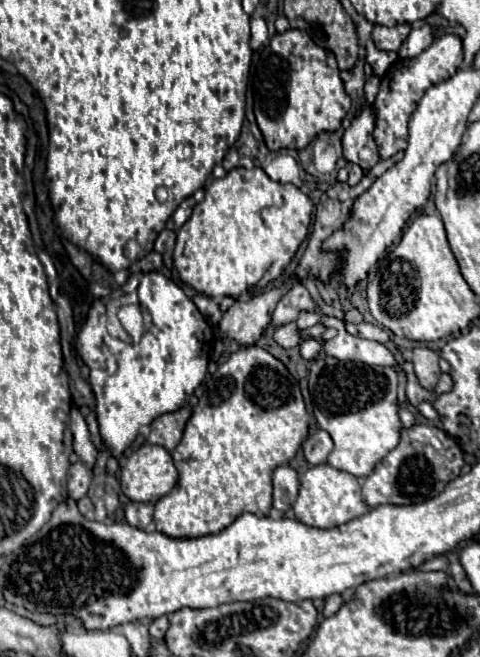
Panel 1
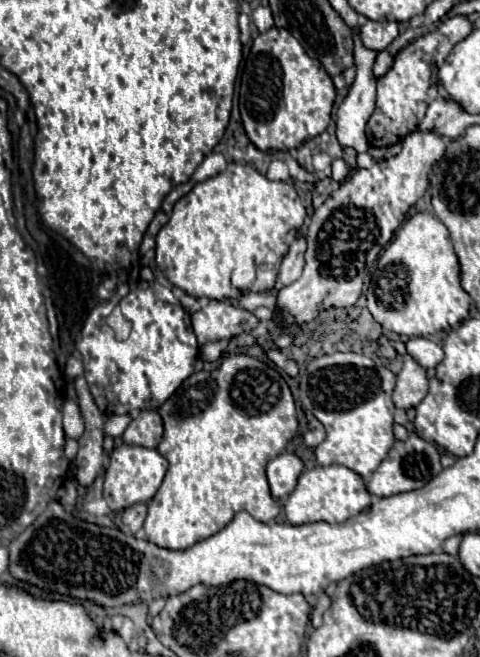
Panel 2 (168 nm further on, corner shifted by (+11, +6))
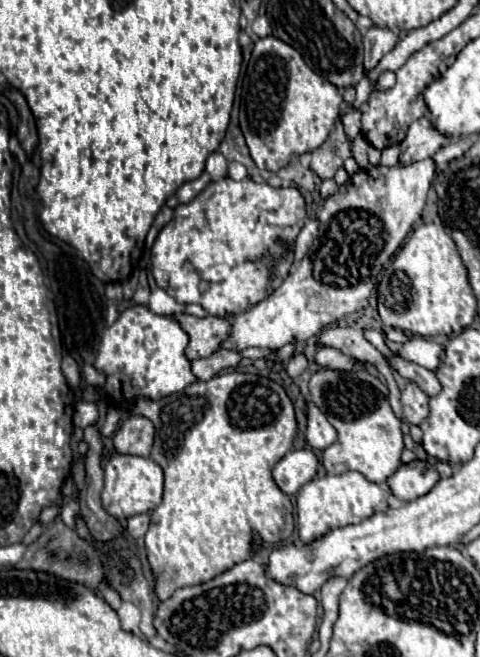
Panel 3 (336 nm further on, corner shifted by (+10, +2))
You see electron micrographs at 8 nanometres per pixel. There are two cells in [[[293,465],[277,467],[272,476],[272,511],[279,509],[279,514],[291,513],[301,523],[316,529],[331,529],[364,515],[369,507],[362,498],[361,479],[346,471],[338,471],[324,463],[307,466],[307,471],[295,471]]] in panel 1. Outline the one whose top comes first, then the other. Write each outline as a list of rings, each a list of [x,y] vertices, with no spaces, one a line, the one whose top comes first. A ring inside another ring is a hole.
[[[324,463],[307,466],[307,471],[299,473],[299,491],[297,500],[291,508],[291,515],[301,523],[316,529],[331,529],[364,515],[369,507],[362,498],[361,479],[346,471],[338,471]]]
[[[287,464],[277,467],[272,476],[272,511],[279,509],[279,514],[287,514],[297,500],[299,491],[299,473],[291,469],[293,465]]]

